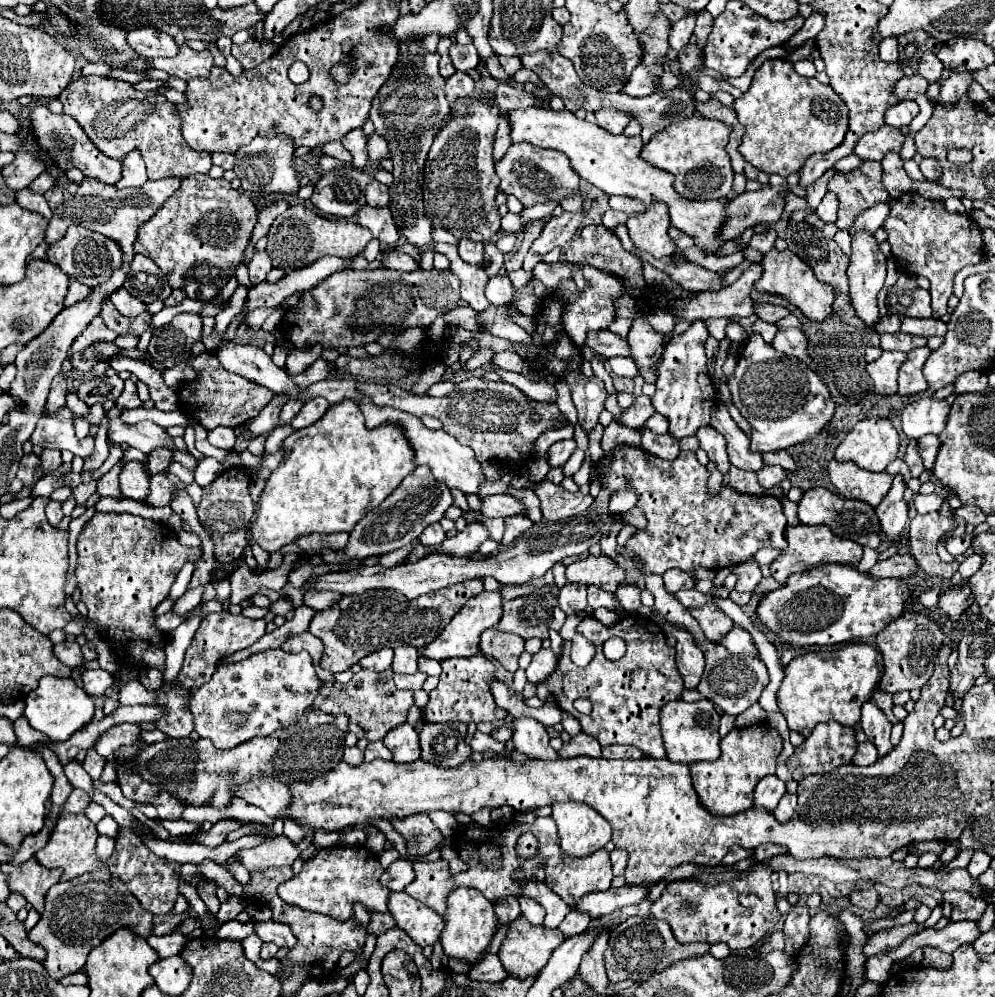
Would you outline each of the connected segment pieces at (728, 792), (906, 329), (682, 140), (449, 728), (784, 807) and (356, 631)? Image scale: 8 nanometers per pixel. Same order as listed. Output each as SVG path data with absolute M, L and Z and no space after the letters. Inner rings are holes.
M761 723L745 729L731 729L729 735L721 739L721 757L717 761L697 761L691 767L693 787L701 799L701 805L713 815L733 815L753 805L753 789L755 785L775 773L775 761L781 753L781 737L779 733Z
M903 317L901 319L901 331L903 333L909 333L909 335L931 337L931 335L945 335L947 325L941 319L935 319L935 317L929 317L929 319Z
M693 115L665 127L643 147L641 157L657 169L675 175L675 191L685 199L721 199L733 187L733 169L725 151L731 129L725 123Z
M429 723L419 727L421 759L439 767L457 767L471 757L465 745L465 723Z
M787 793L787 795L779 801L779 805L777 805L777 809L775 809L773 815L775 815L775 819L777 819L779 823L787 823L787 821L793 817L795 807L797 807L797 797Z
M477 579L463 581L457 585L449 585L439 589L439 593L421 595L417 599L407 599L395 591L369 591L363 595L347 595L337 605L317 611L309 625L309 633L319 637L325 645L321 667L331 673L347 671L361 657L379 651L383 647L395 649L397 643L407 643L413 647L429 645L437 633L453 619L453 615L465 605L465 601L481 591L481 583Z

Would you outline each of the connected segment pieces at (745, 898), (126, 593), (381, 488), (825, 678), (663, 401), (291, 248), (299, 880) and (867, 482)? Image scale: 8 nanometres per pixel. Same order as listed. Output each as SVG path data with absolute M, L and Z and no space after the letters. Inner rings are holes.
M769 869L749 873L749 877L745 877L745 881L737 881L737 885L701 885L691 879L669 883L663 895L651 905L651 915L667 921L677 941L723 941L733 951L753 947L781 919L781 913L775 905Z
M95 513L83 527L77 539L77 587L81 589L81 601L89 609L89 619L97 621L105 633L107 645L113 649L117 659L121 663L127 663L131 667L137 665L149 665L157 667L163 671L163 661L165 661L165 649L168 636L163 636L153 627L153 609L169 595L169 589L181 571L185 563L197 563L203 555L201 547L185 547L177 541L175 533L167 533L167 527L143 519L137 515L127 515L127 513Z
M341 401L331 405L317 425L309 425L291 433L283 441L285 457L275 471L267 477L265 489L259 497L257 519L251 523L253 541L267 553L279 551L283 545L293 543L305 533L339 533L351 531L371 509L381 505L393 489L415 469L415 451L399 425L383 423L375 429L367 429L363 413L355 401Z
M849 643L833 651L815 651L815 653L805 653L795 657L787 667L785 667L785 677L781 681L781 687L777 691L779 699L779 711L787 719L789 729L799 731L803 737L809 737L813 727L817 723L827 723L827 721L837 721L845 727L853 727L861 719L861 705L871 699L873 689L877 687L877 681L883 673L883 661L881 653L875 651L867 643Z
M693 321L689 329L677 337L673 337L663 351L661 365L657 369L657 391L653 395L653 407L657 413L665 415L669 419L669 433L675 439L695 435L695 431L701 425L709 423L709 411L717 403L717 395L711 383L711 395L709 395L709 375L705 367L705 339L709 337L707 323L705 321Z
M291 205L283 215L273 221L267 233L267 255L271 257L273 267L289 273L295 269L303 269L305 265L311 265L325 255L355 257L365 249L371 239L373 235L369 233L369 229L359 223L351 223L345 219L327 219L305 205Z
M335 845L329 849L321 849L313 859L303 863L303 869L279 885L279 897L289 905L299 905L307 911L317 911L331 915L333 919L347 921L353 917L355 903L367 907L367 911L387 913L387 899L389 889L379 883L383 867L375 853L371 853L363 845Z
M835 459L829 463L829 477L839 495L845 499L859 499L873 509L885 499L893 483L893 475L885 471L871 473L853 463L839 463Z

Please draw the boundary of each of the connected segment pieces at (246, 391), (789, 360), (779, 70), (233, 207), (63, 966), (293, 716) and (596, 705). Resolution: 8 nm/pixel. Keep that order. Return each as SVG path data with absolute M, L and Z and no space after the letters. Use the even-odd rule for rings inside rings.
M205 351L197 357L189 357L189 365L195 369L197 377L189 383L183 383L179 389L179 411L187 415L189 421L199 423L207 431L225 425L225 427L239 427L257 417L257 413L275 397L271 389L257 385L237 373L231 373L221 367L217 355Z
M751 333L739 347L737 367L727 381L735 407L751 423L751 449L757 453L779 451L813 439L835 415L827 385L797 357L779 353L759 333Z
M767 59L753 77L751 87L733 103L739 123L745 125L739 153L765 173L779 173L789 177L813 153L835 149L847 133L847 105L837 93L819 83L797 75L793 63L787 59Z
M209 175L185 177L175 195L171 195L149 221L137 227L137 241L133 243L133 251L151 257L167 275L173 289L183 289L189 299L209 301L221 291L221 287L243 261L243 251L251 239L255 219L253 201L245 193L235 191L227 179L211 179Z
M93 871L75 877L73 881L53 885L45 899L45 911L27 937L47 951L43 965L49 975L53 979L61 979L69 973L81 971L89 951L119 927L129 927L137 935L149 937L151 919L153 915L141 909L139 901L133 897L133 893L129 893L125 883L113 879L109 871Z
M267 649L253 653L241 663L221 665L211 681L191 693L191 713L199 737L213 741L217 749L233 749L243 741L267 737L281 727L289 727L313 703L319 689L309 653L285 653L283 649Z
M627 615L611 627L603 625L595 617L585 617L577 625L577 631L595 645L597 653L587 667L577 667L569 657L571 641L565 641L557 669L543 681L559 709L571 713L581 723L583 733L595 737L603 747L615 743L635 745L647 757L665 757L659 715L667 701L681 697L683 677L675 665L675 649L667 645L661 627L653 623L651 629L649 617ZM609 637L621 637L627 643L627 653L619 661L607 661L603 655L603 643ZM577 697L587 697L593 703L593 711L589 715L577 713L573 707Z

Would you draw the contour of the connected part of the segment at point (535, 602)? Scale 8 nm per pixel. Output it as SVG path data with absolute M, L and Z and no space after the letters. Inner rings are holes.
M527 595L503 603L503 617L497 623L499 631L515 633L523 639L539 637L545 639L549 623L553 619L553 607L545 595Z

